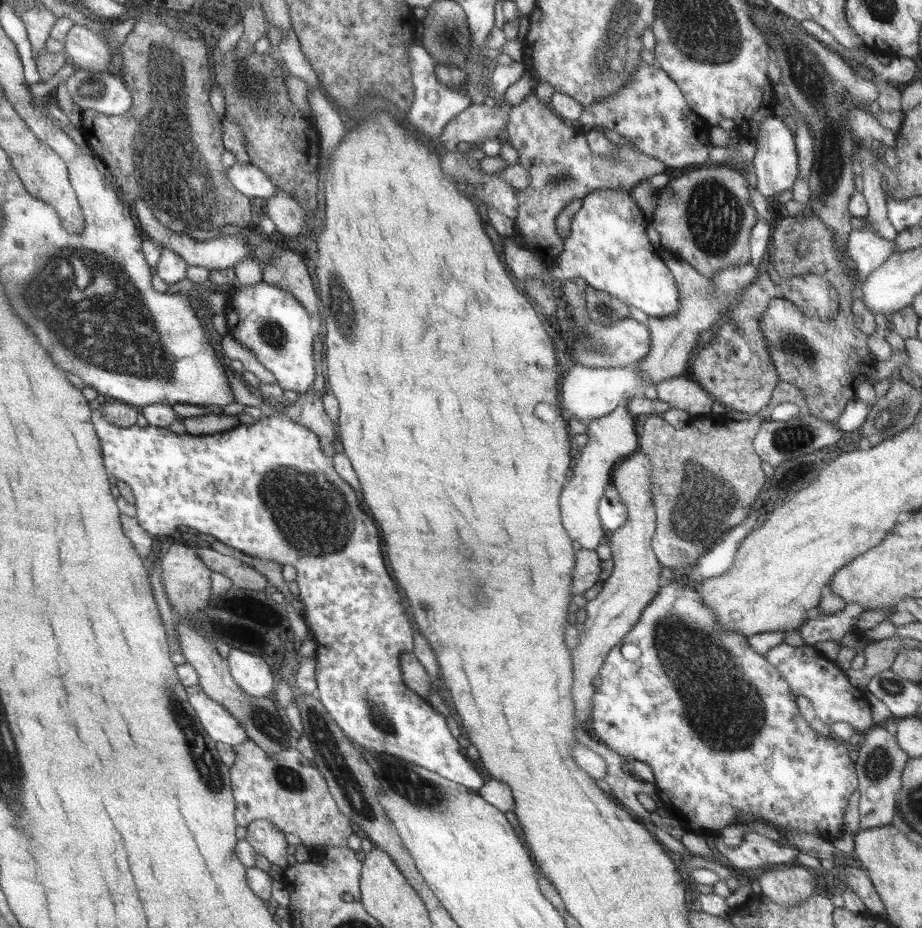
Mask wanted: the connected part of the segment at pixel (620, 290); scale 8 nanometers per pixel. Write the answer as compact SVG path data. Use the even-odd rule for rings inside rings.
M612 188L610 190L595 190L593 193L590 193L588 197L584 198L584 204L573 218L572 232L565 242L565 249L562 250L562 254L558 255L558 258L556 258L553 265L547 267L548 279L554 285L564 283L566 281L584 280L596 290L610 294L611 296L620 299L621 302L624 302L624 304L628 307L634 306L651 317L663 318L675 316L681 310L681 293L678 291L678 286L676 285L676 281L674 281L674 276L670 270L666 268L666 264L664 263L661 255L656 254L656 250L654 250L652 242L648 240L648 236L646 236L646 226L648 226L648 224L646 224L646 220L644 220L644 212L642 212L642 210L640 210L640 206L634 202L634 198L632 198L630 190L616 190L616 188Z

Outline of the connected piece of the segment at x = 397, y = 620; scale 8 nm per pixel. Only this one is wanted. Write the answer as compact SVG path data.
M100 408L94 409L93 423L96 427L97 435L101 440L101 453L105 456L105 465L109 469L109 473L114 475L116 480L126 482L132 488L134 494L134 506L136 507L136 519L146 531L154 534L155 537L167 539L179 526L188 526L195 528L202 534L210 534L220 542L232 546L240 552L252 556L259 564L264 564L269 560L274 560L284 566L291 564L296 568L298 577L298 588L300 590L299 598L304 605L304 618L310 625L312 636L316 642L316 670L315 677L317 682L317 697L325 705L325 709L333 717L335 722L355 746L362 747L370 753L386 753L394 757L402 758L408 762L413 762L418 766L426 767L426 770L434 771L435 774L441 775L442 778L450 779L461 786L466 786L469 790L478 792L484 785L484 776L470 764L468 756L464 756L460 752L460 744L458 740L452 736L446 718L442 714L438 714L432 705L428 704L428 700L424 702L421 695L416 694L413 690L405 685L404 672L401 668L401 657L405 653L412 653L414 650L414 621L415 618L410 613L404 612L402 596L398 592L398 586L394 584L392 576L388 574L386 562L382 558L380 552L380 532L376 538L376 524L374 520L362 510L358 496L354 492L351 484L348 484L332 466L332 458L326 456L320 450L320 442L318 436L309 427L302 426L301 423L295 423L293 419L283 413L273 413L272 416L266 416L258 419L256 423L247 425L241 423L233 430L212 435L190 435L190 434L174 434L167 428L157 426L138 426L129 427L114 426L100 411Z

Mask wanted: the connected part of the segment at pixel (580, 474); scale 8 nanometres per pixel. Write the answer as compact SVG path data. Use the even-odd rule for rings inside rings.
M627 403L617 406L608 416L587 422L588 430L585 433L588 436L588 443L584 448L578 449L578 462L574 463L574 476L570 478L570 484L562 489L561 494L561 519L574 542L578 542L580 548L586 550L596 550L600 543L607 539L608 532L602 526L598 516L599 502L604 496L604 490L607 485L611 484L610 474L614 470L616 463L620 460L638 452L639 434L637 433L639 417L628 411Z

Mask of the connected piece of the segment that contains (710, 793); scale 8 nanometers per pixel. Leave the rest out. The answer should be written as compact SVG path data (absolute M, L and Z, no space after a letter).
M669 580L662 584L661 593L657 598L646 606L642 613L641 620L630 630L625 637L626 644L634 644L641 650L640 657L636 660L627 660L621 655L620 645L614 647L605 658L605 664L602 665L600 672L600 687L596 689L593 696L593 712L588 728L590 732L596 734L606 746L616 750L620 756L632 756L632 758L641 760L649 764L653 770L657 789L657 795L662 799L662 807L670 814L672 819L676 819L694 834L702 835L707 839L717 836L724 826L738 825L736 812L748 813L758 819L764 819L766 824L775 826L779 831L798 830L816 834L833 842L840 836L840 824L844 810L848 806L848 798L852 792L859 786L856 778L856 766L848 754L848 748L840 744L840 740L832 740L832 737L818 734L813 729L810 722L801 714L800 708L796 708L796 696L789 686L788 680L776 666L769 662L766 656L754 652L750 648L748 636L740 632L730 632L722 630L718 624L718 618L714 616L714 610L710 610L705 604L705 600L698 598L694 590L688 590L686 586L674 584L674 580Z

